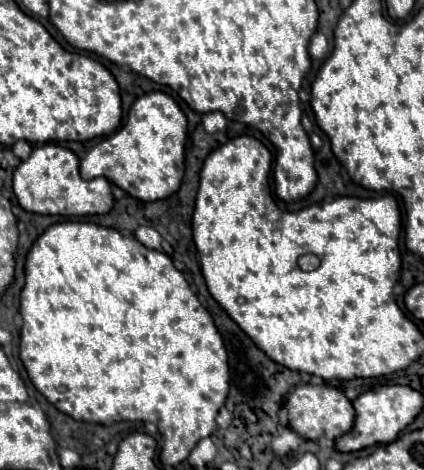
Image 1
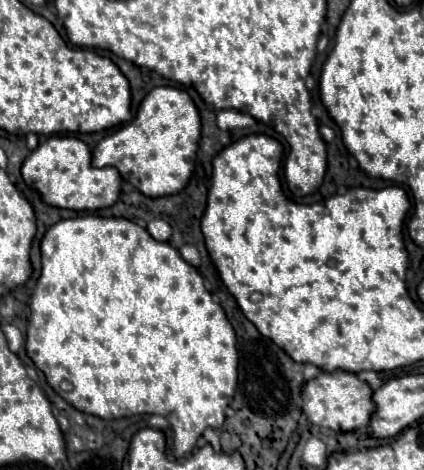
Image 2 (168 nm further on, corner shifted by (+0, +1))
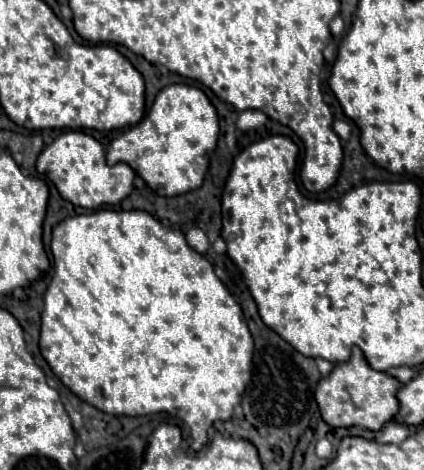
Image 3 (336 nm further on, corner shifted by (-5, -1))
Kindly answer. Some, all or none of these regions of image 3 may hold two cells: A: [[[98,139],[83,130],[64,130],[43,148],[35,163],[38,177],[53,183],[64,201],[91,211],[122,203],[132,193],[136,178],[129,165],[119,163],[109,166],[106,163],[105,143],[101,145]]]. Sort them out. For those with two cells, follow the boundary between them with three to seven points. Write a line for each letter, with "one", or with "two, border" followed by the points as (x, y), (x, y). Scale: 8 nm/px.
A: one

